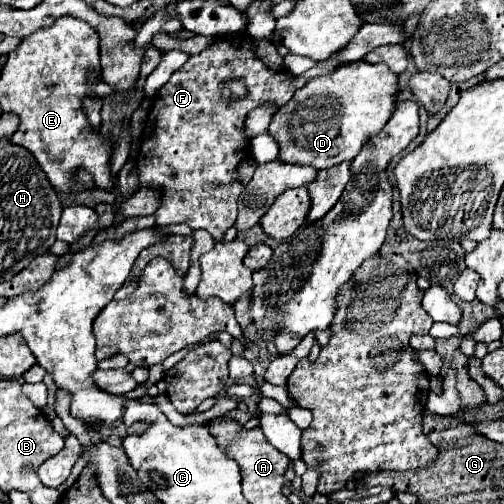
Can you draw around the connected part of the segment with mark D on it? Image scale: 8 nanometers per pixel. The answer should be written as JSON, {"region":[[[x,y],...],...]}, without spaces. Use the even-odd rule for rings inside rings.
{"region":[[[350,62],[340,64],[336,70],[332,70],[326,76],[310,80],[304,88],[296,90],[292,100],[284,104],[272,118],[268,134],[278,142],[278,160],[288,164],[300,164],[300,166],[314,166],[316,170],[330,168],[340,164],[342,160],[352,160],[362,146],[376,136],[386,120],[390,118],[390,112],[396,104],[398,94],[398,74],[390,72],[384,64],[368,64],[368,62]]]}

